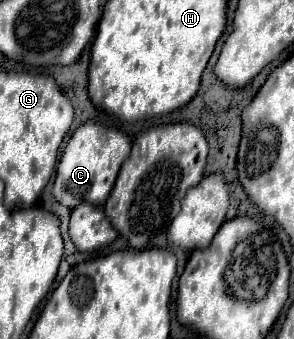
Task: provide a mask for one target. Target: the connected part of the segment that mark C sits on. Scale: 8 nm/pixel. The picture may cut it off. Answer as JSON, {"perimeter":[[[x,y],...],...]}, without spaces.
{"perimeter":[[[86,122],[68,140],[54,180],[54,198],[68,206],[70,210],[82,202],[90,202],[96,206],[104,206],[106,198],[110,196],[116,176],[126,162],[130,152],[130,140],[122,130],[100,126],[94,122]]]}

